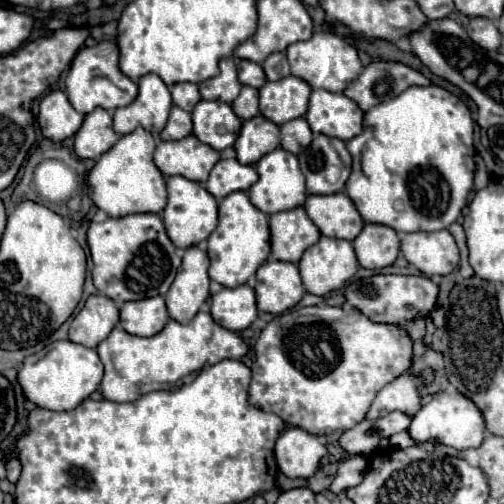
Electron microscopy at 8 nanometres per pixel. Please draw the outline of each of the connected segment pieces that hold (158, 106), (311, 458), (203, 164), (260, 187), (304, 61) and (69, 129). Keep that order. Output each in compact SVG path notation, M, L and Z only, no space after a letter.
M148 73L138 81L138 97L128 105L114 111L114 131L128 135L136 127L144 127L150 133L160 133L168 121L172 97L164 81Z
M298 427L286 429L278 437L274 449L278 469L292 479L314 477L320 471L320 463L326 455L328 455L326 445L320 443L318 437Z
M194 135L180 141L160 141L154 151L154 163L164 175L180 175L196 183L206 183L210 169L218 161L220 155Z
M274 149L270 153L266 153L258 163L256 163L256 171L260 175L260 179L248 189L248 197L250 201L266 215L272 215L276 211L290 211L292 207L300 207L304 205L308 193L304 187L304 175L298 167L298 159L284 151L284 149Z
M314 33L308 41L292 43L286 49L286 57L294 77L304 79L312 89L326 89L332 93L342 93L362 71L356 47L334 33Z
M50 91L40 101L40 113L38 113L38 125L42 129L42 135L50 141L64 141L72 137L84 121L84 115L78 113L68 97L62 91Z

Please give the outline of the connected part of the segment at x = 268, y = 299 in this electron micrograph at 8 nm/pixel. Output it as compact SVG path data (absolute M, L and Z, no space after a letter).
M270 259L256 271L256 281L254 291L258 309L272 315L282 315L292 309L306 293L294 263Z

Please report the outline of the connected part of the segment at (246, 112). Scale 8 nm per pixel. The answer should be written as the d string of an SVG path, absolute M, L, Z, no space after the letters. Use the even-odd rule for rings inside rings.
M244 85L242 91L240 91L240 95L234 99L232 109L236 111L236 115L240 115L242 121L256 117L260 113L258 111L258 89Z

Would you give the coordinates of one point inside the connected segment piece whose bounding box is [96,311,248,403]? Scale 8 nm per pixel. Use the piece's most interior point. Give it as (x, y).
(133, 366)

